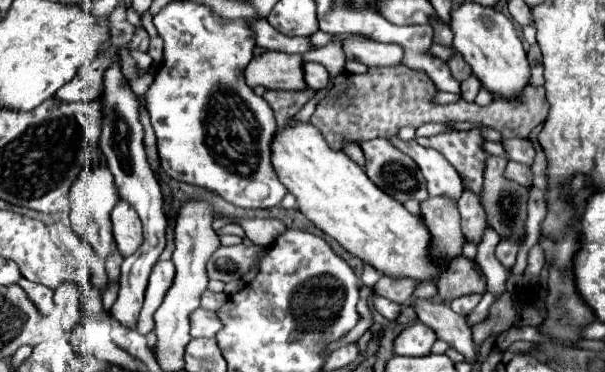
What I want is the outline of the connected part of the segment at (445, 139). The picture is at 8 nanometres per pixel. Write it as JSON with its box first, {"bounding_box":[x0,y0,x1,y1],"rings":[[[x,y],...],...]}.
{"bounding_box":[415,128,491,198],"rings":[[[477,128],[453,130],[429,138],[415,138],[415,140],[425,148],[433,148],[441,152],[461,174],[465,188],[477,194],[479,198],[483,196],[483,172],[485,172],[485,162],[491,154],[483,148],[485,138]]]}

